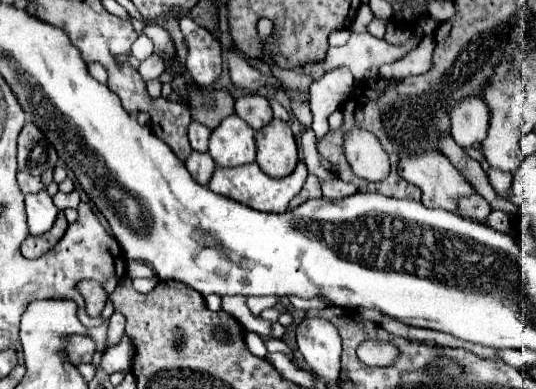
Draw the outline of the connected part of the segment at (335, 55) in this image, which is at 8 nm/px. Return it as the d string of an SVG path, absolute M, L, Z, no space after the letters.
M348 29L348 31L350 31L350 41L348 41L346 45L342 45L342 47L330 47L328 53L326 53L326 59L324 59L322 63L304 65L304 67L302 67L302 73L304 73L304 75L310 75L312 79L318 79L318 77L322 77L326 71L330 71L330 69L348 67L348 69L352 71L352 75L354 75L356 81L364 81L364 79L370 79L370 77L378 77L380 65L384 65L384 63L394 63L394 61L402 59L406 53L410 53L410 51L412 51L414 47L418 47L418 43L422 41L422 37L416 35L416 37L412 37L410 41L406 41L404 45L398 45L398 47L396 47L396 45L386 43L384 39L372 37L368 31L364 31L364 33L356 33L354 29Z

